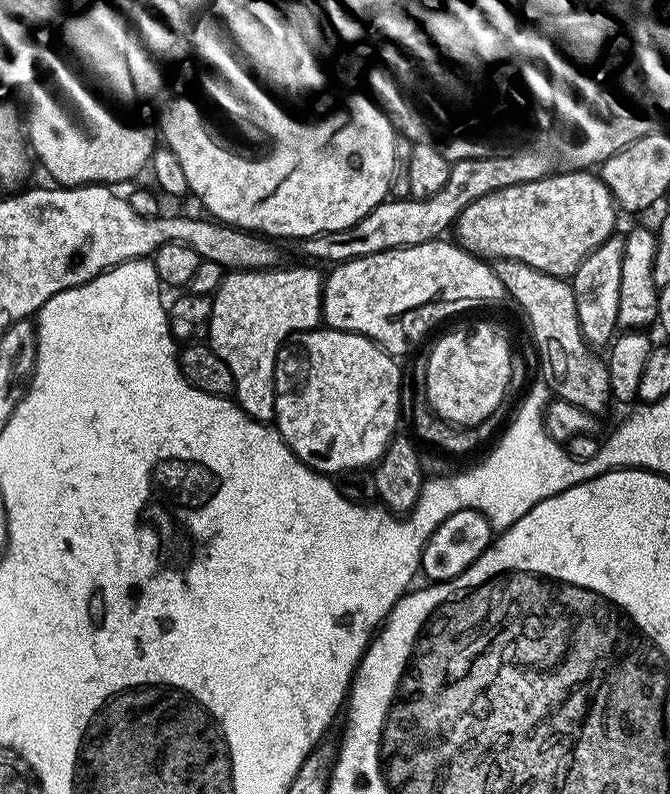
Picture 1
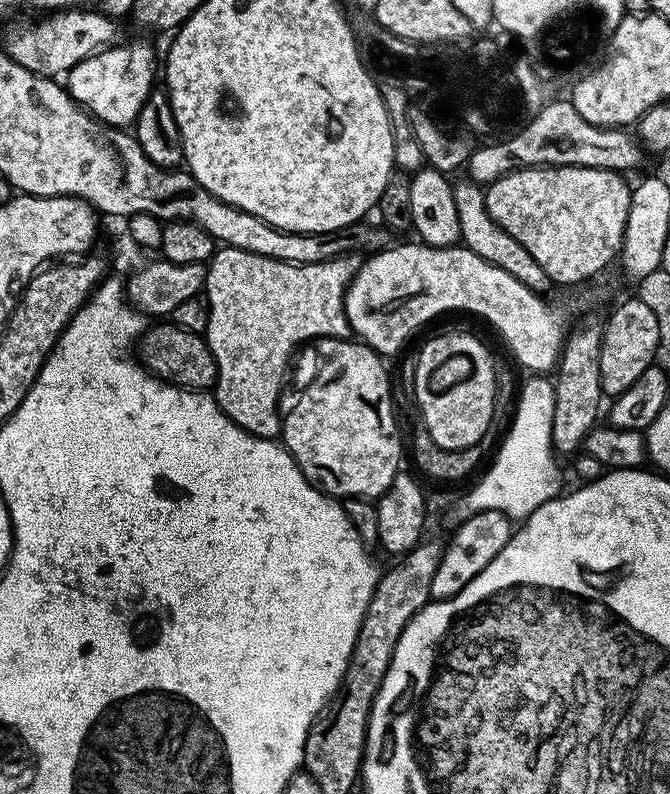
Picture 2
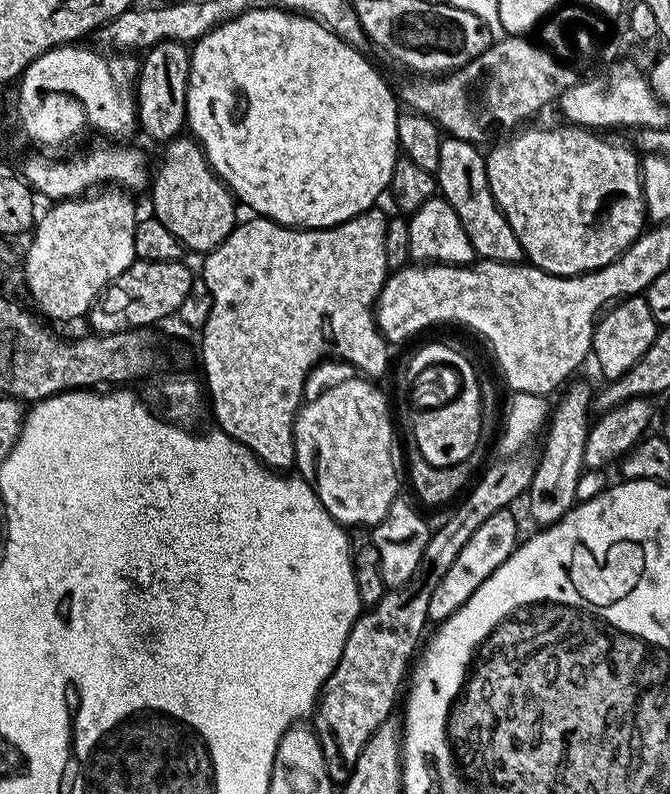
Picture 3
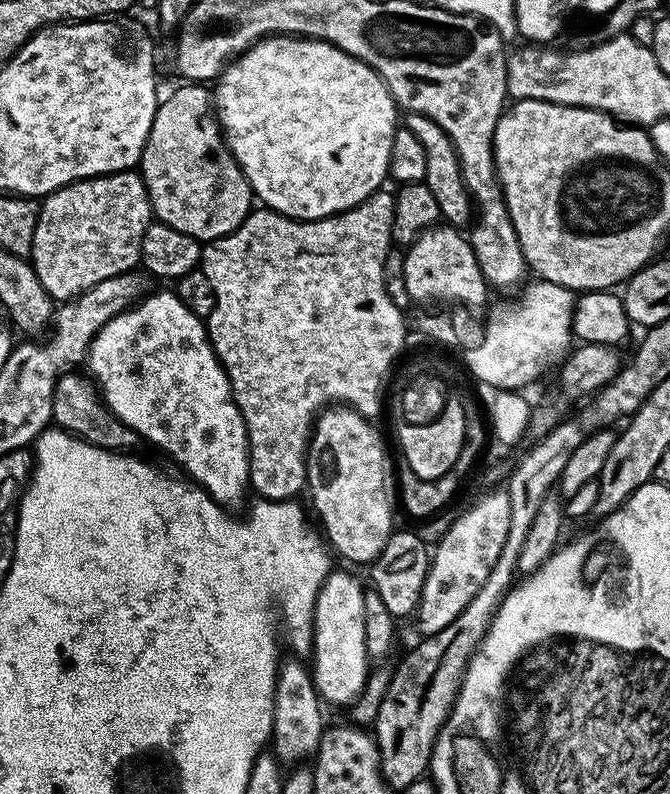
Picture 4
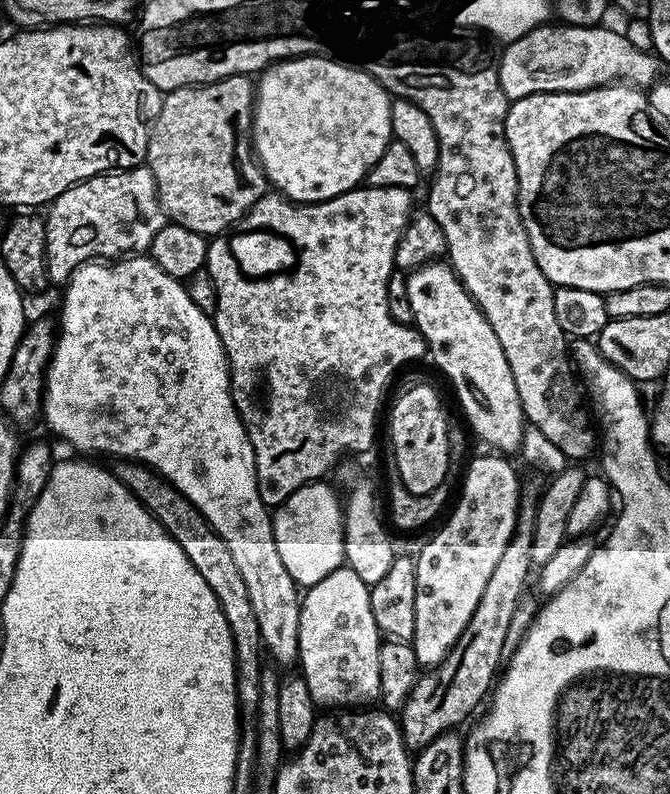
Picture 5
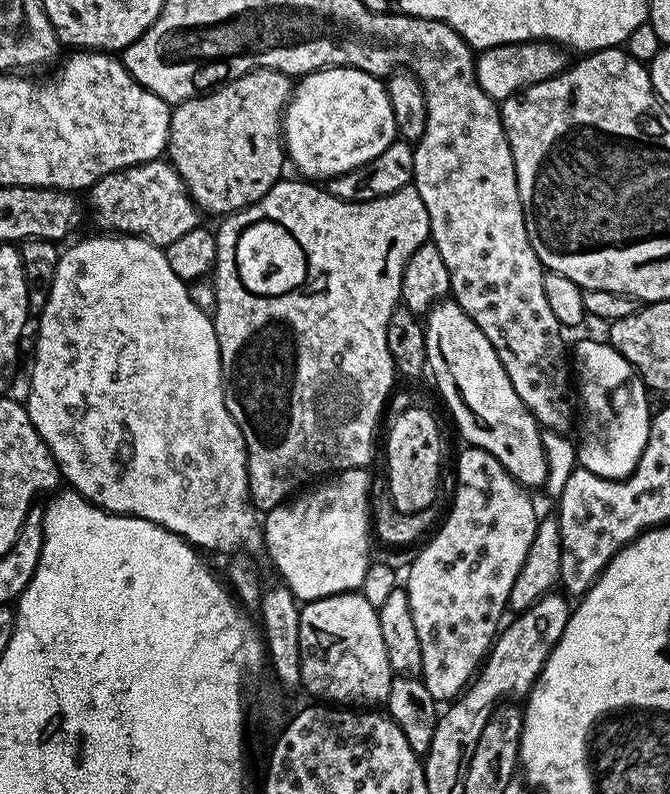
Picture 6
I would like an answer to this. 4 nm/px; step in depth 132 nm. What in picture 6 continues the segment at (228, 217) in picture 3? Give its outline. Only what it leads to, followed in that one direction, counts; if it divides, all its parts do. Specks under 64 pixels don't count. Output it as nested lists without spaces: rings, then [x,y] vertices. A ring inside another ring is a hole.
[[[256,68],[171,109],[166,159],[184,179],[188,194],[201,213],[213,212],[216,218],[220,218],[229,212],[239,212],[261,200],[281,179],[284,164],[286,168],[282,121],[293,87],[293,77],[285,72]]]

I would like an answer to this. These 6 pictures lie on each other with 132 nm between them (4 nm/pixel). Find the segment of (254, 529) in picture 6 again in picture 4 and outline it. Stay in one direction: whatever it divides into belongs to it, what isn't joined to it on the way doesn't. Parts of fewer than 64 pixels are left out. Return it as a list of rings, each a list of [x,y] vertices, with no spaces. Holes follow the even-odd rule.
[[[175,291],[154,292],[110,318],[106,326],[96,331],[86,353],[87,375],[94,381],[103,404],[130,426],[130,430],[137,432],[141,441],[148,443],[149,440],[174,463],[181,464],[183,475],[199,484],[217,504],[240,504],[244,500],[244,491],[247,493],[250,488],[248,431],[232,397],[228,376],[208,340],[205,321],[193,314],[176,297]],[[292,658],[279,665],[278,675],[276,677],[276,697],[272,707],[272,734],[270,737],[271,747],[274,749],[276,759],[288,766],[295,765],[315,753],[320,740],[324,736],[326,721],[320,713],[322,701],[320,695],[316,693],[316,685],[312,682],[309,669],[305,661],[300,658]]]

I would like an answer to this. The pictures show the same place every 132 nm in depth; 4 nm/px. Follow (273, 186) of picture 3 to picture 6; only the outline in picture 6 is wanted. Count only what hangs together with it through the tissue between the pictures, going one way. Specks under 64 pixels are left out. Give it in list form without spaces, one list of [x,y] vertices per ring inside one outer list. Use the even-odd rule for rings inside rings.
[[[319,68],[317,72],[309,72],[307,76],[301,76],[295,81],[292,89],[292,96],[288,99],[288,106],[284,109],[284,118],[282,121],[282,135],[284,138],[284,147],[286,149],[287,159],[297,168],[301,177],[307,178],[312,182],[327,182],[334,176],[341,176],[366,162],[370,158],[378,158],[386,146],[390,146],[392,141],[397,139],[398,133],[394,126],[394,110],[390,110],[390,98],[385,81],[378,76],[372,76],[369,72],[363,72],[357,68]]]

